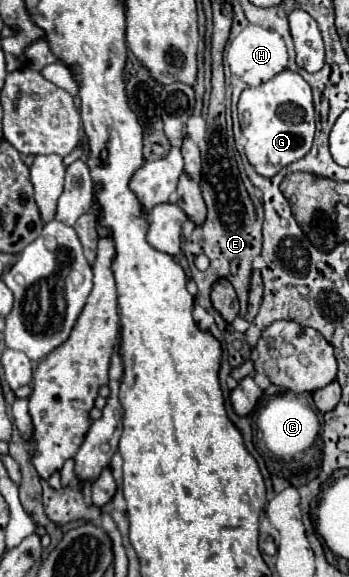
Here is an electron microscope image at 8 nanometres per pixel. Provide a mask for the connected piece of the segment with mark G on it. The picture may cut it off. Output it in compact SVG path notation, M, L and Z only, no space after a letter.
M283 71L259 87L247 87L239 97L241 131L247 137L245 155L255 171L273 177L283 167L309 153L315 135L315 111L309 83L295 71Z

